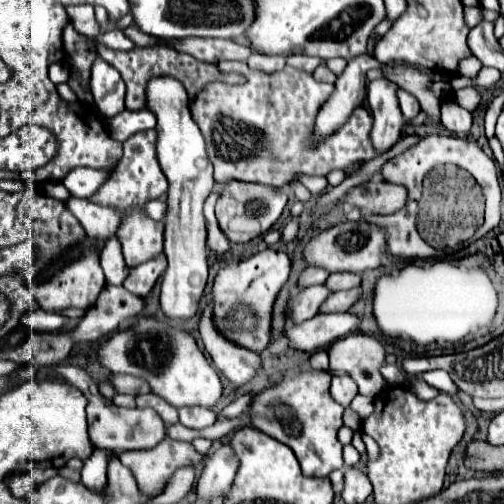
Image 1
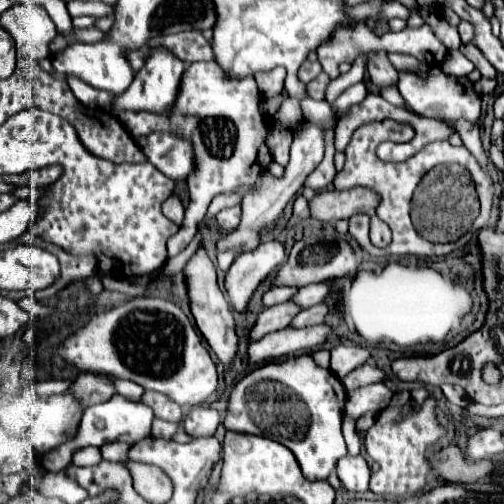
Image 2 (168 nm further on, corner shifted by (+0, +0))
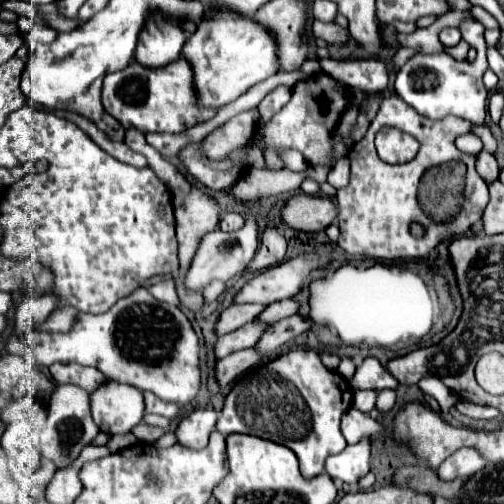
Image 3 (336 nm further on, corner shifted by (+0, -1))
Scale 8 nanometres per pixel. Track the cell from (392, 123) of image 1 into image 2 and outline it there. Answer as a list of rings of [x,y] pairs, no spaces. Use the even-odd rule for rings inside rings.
[[[368,54],[368,74],[378,88],[398,82],[398,72],[388,60],[388,54]]]

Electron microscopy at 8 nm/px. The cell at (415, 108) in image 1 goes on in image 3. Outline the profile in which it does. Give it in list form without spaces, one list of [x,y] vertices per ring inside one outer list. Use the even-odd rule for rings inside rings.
[[[474,18],[461,22],[459,30],[462,38],[477,50],[477,58],[472,63],[460,63],[450,55],[414,55],[396,75],[396,93],[412,105],[420,115],[428,119],[444,119],[448,115],[470,121],[472,125],[482,125],[486,117],[486,97],[488,91],[482,83],[482,75],[489,68],[484,39],[484,26]]]

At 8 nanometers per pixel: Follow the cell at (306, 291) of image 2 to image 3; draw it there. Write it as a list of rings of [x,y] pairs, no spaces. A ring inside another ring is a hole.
[[[282,299],[282,301],[276,301],[276,303],[268,305],[260,313],[260,319],[268,321],[268,323],[276,323],[276,321],[288,317],[288,315],[294,315],[298,309],[300,309],[300,303],[296,299]]]

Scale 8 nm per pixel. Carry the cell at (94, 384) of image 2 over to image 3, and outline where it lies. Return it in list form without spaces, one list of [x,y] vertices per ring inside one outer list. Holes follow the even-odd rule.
[[[58,385],[50,397],[48,421],[42,431],[42,441],[40,441],[42,457],[54,461],[58,469],[66,467],[76,459],[76,455],[80,455],[82,447],[86,447],[98,435],[98,431],[100,429],[92,423],[90,417],[90,393],[76,385]]]

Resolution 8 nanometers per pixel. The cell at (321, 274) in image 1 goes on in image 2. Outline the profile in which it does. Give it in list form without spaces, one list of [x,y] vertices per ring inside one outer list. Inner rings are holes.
[[[282,286],[282,288],[272,288],[272,290],[268,290],[268,292],[262,296],[262,306],[264,306],[264,308],[270,308],[270,306],[274,306],[274,304],[288,302],[294,292],[296,292],[296,288],[286,288],[286,286]]]

